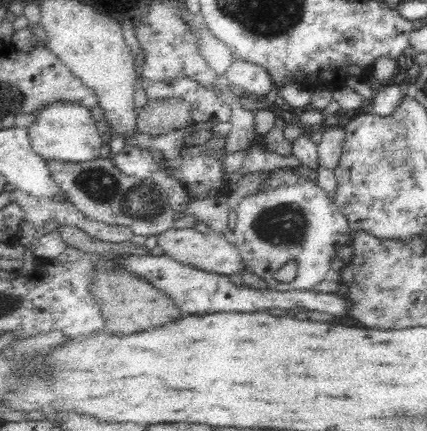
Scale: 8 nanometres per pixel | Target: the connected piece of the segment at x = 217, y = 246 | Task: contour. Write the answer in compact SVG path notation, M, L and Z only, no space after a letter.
M191 227L184 229L169 229L158 234L159 247L163 249L164 254L180 261L183 265L190 265L197 269L202 269L209 273L217 275L233 275L233 273L243 273L243 269L249 269L248 263L241 258L239 250L223 235L210 232L208 234L198 233Z

